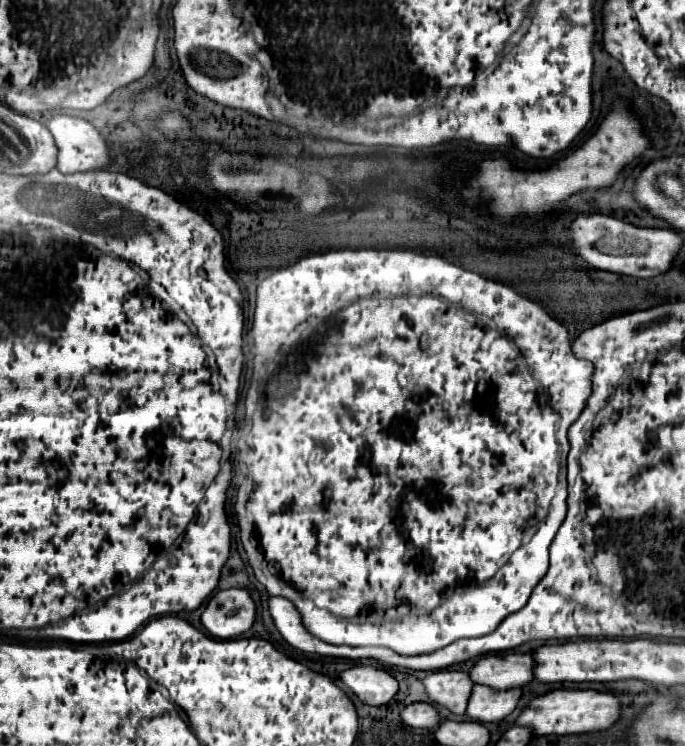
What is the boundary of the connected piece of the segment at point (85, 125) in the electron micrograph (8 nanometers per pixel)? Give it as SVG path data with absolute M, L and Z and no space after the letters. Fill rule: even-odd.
M58 113L48 119L46 127L58 147L58 171L76 173L108 165L108 147L88 121Z

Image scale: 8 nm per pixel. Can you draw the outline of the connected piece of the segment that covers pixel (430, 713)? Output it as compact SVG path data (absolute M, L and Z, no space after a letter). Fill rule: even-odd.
M410 703L400 711L400 717L408 727L434 729L438 725L438 713L430 703Z

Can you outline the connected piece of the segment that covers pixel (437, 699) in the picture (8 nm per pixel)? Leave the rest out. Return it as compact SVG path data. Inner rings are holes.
M432 671L424 677L424 687L434 705L446 707L454 715L464 715L468 697L472 691L472 681L466 671Z

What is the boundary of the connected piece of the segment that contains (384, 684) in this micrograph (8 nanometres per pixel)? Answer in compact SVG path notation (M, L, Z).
M374 665L346 669L340 673L340 679L366 705L386 705L398 693L398 681L388 671Z

